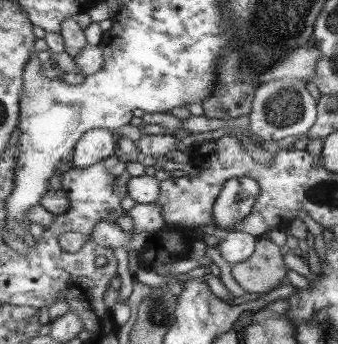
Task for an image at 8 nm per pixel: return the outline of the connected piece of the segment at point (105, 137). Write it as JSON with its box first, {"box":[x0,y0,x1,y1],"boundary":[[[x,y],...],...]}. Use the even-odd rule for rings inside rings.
{"box":[73,128,115,168],"boundary":[[[105,128],[88,130],[77,142],[73,157],[73,168],[85,168],[95,163],[105,161],[107,156],[113,157],[115,152],[115,136]]]}

